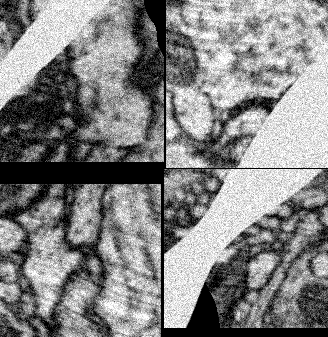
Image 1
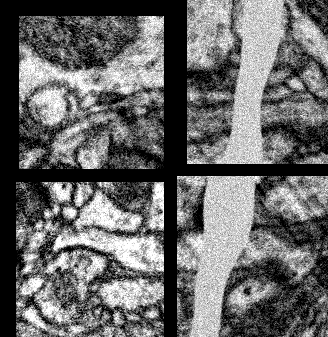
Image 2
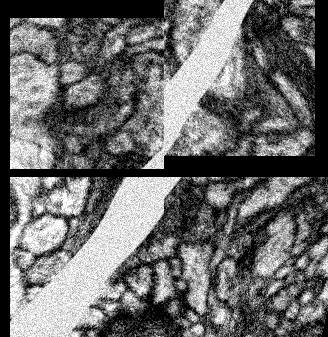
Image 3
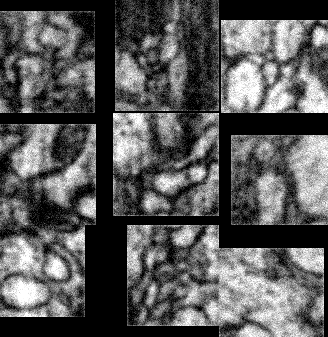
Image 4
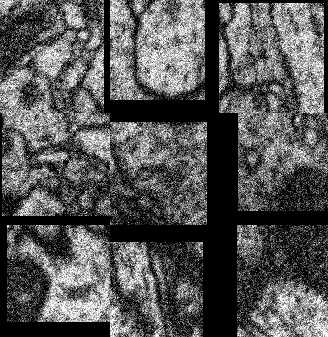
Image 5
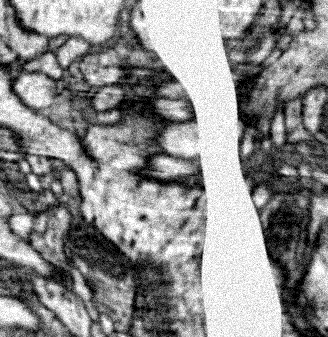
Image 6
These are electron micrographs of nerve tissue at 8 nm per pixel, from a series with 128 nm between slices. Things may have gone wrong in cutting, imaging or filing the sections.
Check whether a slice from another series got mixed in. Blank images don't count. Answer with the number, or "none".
5

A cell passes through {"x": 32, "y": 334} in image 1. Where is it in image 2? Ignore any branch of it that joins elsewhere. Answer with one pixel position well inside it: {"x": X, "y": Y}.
{"x": 72, "y": 271}

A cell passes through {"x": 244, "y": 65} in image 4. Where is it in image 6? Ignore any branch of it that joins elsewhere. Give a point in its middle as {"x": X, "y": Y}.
{"x": 39, "y": 90}

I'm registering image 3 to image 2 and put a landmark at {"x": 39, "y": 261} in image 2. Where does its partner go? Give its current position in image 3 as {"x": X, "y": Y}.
{"x": 216, "y": 335}

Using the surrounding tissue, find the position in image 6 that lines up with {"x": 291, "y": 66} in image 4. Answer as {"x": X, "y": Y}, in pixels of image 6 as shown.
{"x": 18, "y": 53}

